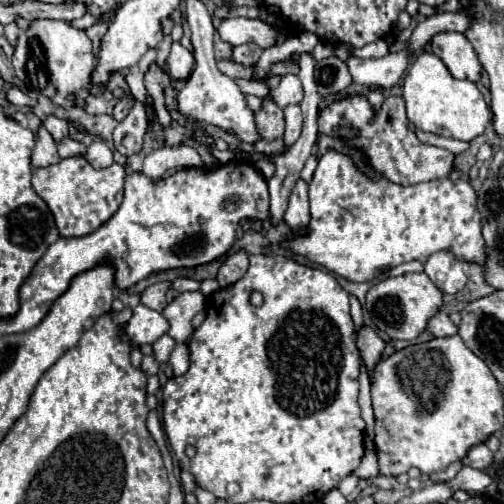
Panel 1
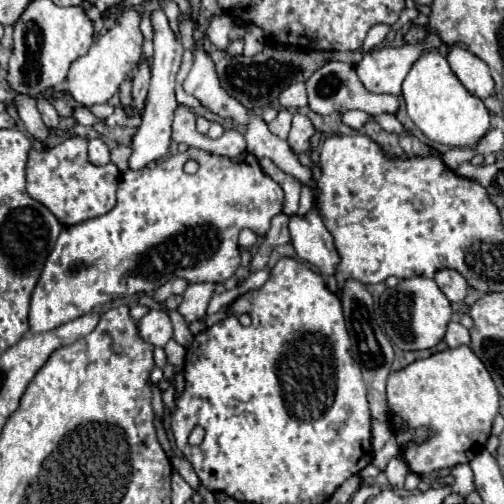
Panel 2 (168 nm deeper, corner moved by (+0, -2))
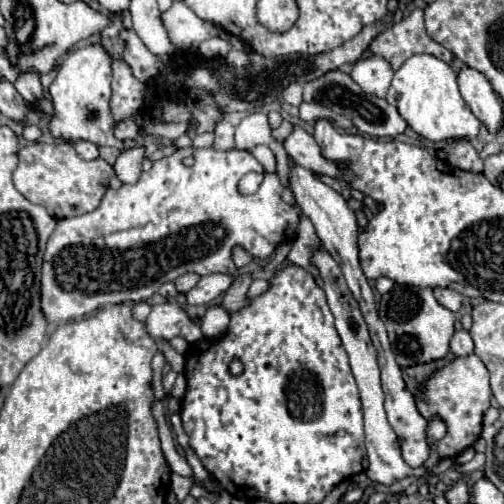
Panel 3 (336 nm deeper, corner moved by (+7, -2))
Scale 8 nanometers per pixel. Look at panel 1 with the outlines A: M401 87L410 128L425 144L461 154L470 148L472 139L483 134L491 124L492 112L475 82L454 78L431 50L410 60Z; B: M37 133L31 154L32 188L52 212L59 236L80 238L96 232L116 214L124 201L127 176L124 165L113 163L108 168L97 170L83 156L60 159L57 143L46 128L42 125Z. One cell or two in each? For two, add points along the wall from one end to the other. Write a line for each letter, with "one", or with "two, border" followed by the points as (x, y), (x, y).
A: two, border (410, 123), (422, 131), (470, 141)
B: two, border (60, 161), (46, 166), (33, 169)

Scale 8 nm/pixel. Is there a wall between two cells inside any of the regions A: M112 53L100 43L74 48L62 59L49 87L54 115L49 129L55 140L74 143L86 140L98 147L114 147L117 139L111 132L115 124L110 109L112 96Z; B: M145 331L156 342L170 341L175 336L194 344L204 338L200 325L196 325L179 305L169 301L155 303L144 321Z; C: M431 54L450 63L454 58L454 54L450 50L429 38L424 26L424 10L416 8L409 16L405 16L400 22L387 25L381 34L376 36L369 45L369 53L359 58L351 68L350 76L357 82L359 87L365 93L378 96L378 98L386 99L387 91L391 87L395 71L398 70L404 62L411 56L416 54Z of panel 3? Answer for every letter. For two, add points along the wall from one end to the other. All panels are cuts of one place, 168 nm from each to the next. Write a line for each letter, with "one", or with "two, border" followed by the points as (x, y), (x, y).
A: one
B: one
C: two, border (369, 52), (384, 57), (395, 70)

